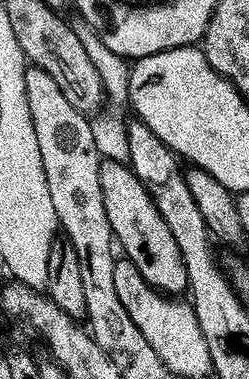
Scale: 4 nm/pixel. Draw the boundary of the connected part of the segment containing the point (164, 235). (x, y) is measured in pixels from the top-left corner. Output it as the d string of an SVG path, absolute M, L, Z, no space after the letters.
M106 159L100 161L98 182L102 182L102 202L106 202L106 218L110 218L119 251L138 266L138 274L146 278L151 288L165 294L183 293L188 287L188 275L182 262L182 250L178 250L170 226L162 222L162 214L158 214L158 206L154 206L144 183L132 173L128 164Z

